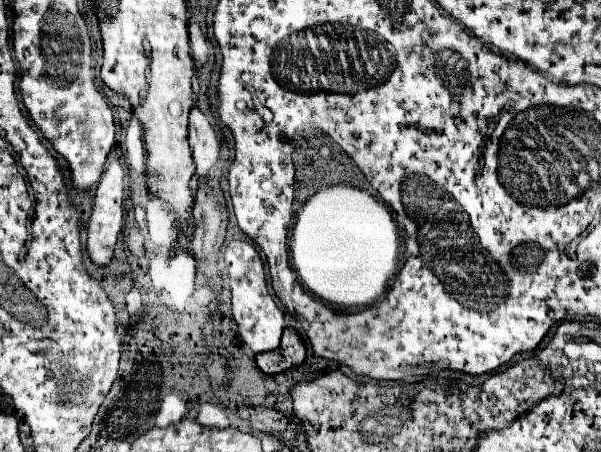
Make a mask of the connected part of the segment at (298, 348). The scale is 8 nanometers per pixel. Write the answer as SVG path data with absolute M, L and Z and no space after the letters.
M286 328L282 344L274 352L256 354L256 364L266 374L278 374L288 368L300 366L306 358L306 348L300 334L294 328Z

